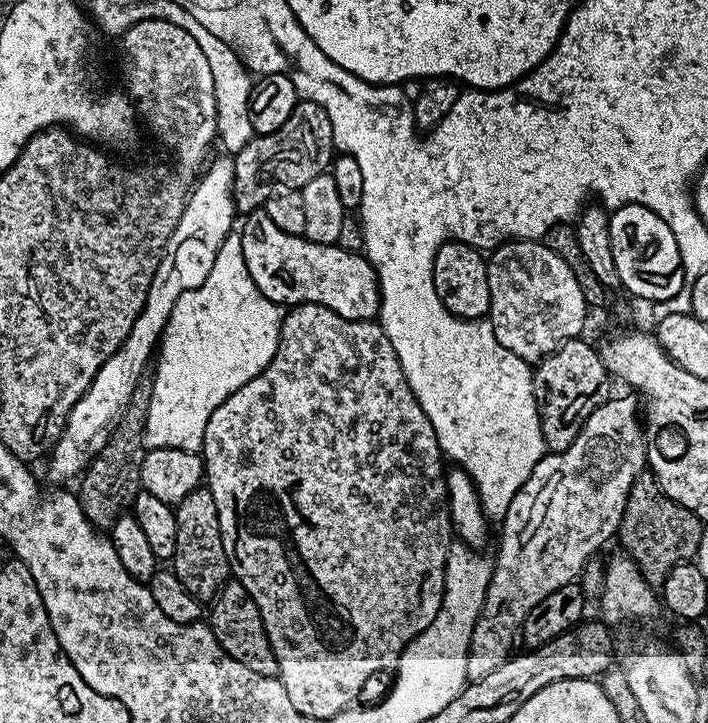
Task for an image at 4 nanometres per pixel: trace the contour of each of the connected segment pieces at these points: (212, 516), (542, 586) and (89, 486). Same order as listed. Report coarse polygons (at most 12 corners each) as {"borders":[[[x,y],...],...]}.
{"borders":[[[207,487],[175,505],[170,568],[195,600],[230,579]],[[613,395],[514,494],[466,672],[619,533],[646,432]],[[151,383],[134,390],[79,477],[93,529],[111,529],[142,491]]]}

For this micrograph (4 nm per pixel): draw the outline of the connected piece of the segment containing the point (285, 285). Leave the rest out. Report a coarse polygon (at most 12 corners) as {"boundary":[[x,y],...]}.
{"boundary":[[247,213],[242,258],[276,304],[375,321],[368,257]]}

